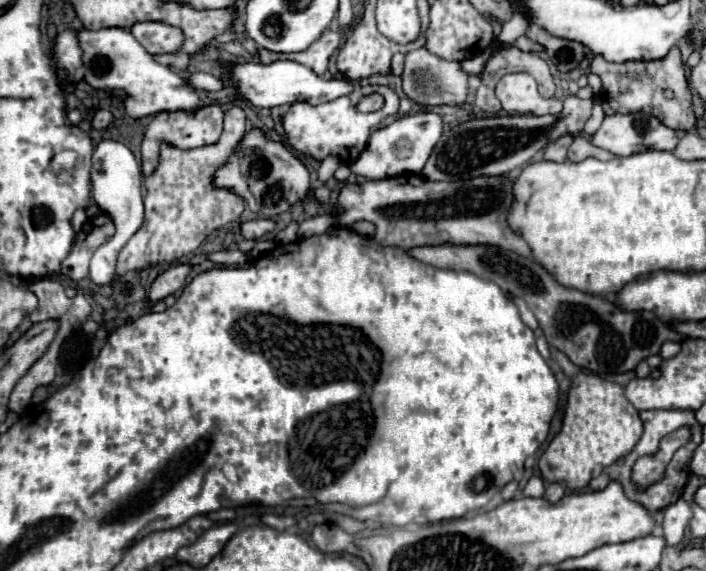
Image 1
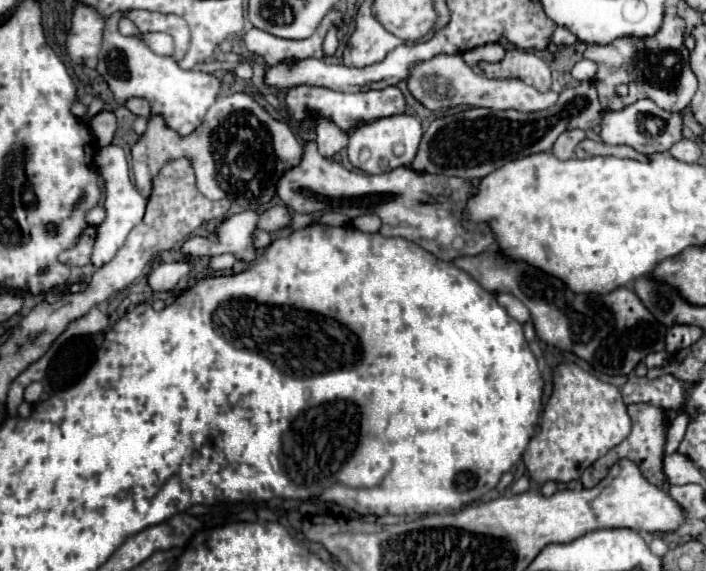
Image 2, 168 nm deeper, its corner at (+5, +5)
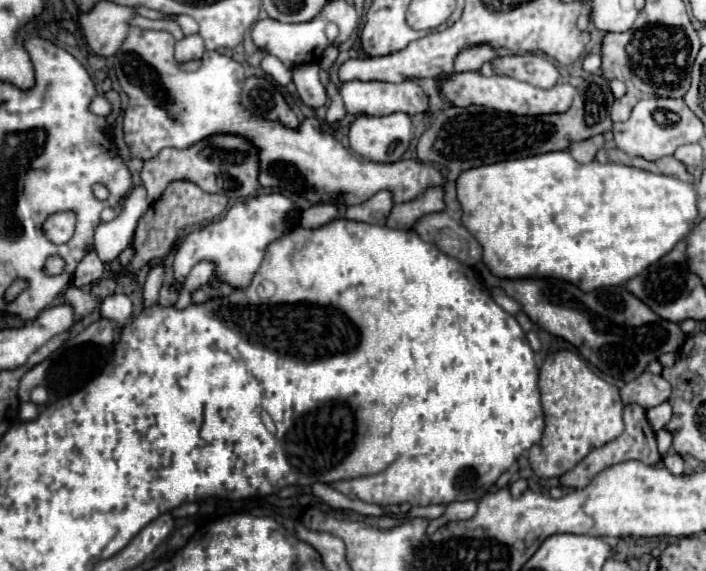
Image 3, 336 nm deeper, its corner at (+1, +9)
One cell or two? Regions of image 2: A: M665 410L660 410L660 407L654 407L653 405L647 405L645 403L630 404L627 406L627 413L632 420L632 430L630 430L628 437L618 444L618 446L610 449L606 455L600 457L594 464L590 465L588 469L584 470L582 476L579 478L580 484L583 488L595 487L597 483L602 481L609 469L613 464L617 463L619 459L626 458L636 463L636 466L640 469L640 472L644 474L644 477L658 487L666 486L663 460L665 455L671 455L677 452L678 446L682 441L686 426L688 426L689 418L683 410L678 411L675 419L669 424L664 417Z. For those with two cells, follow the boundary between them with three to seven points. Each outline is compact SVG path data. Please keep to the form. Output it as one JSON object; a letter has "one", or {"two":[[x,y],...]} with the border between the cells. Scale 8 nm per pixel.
{"A":{"two":[[669,424],[664,436],[663,452],[665,454]]}}

